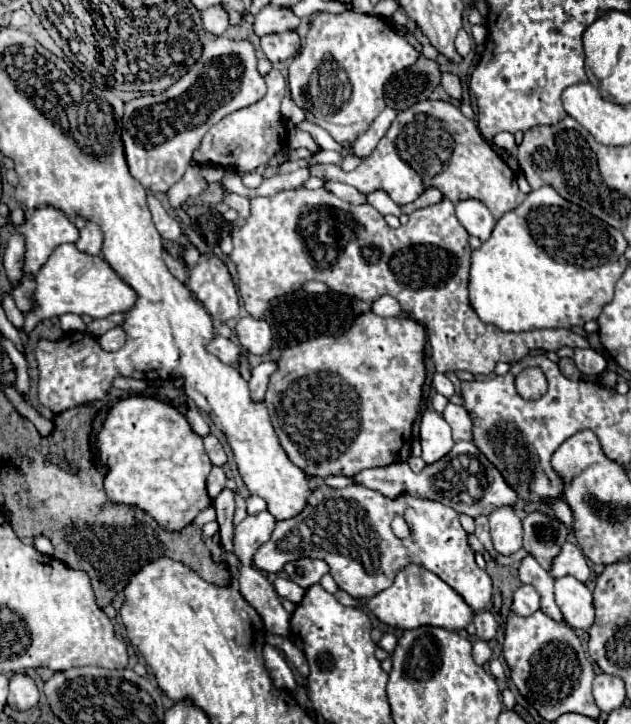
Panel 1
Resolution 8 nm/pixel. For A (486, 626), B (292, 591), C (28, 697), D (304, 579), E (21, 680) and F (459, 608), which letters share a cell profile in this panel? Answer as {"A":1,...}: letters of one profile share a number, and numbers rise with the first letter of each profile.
{"A":1,"B":2,"C":3,"D":4,"E":3,"F":5}

